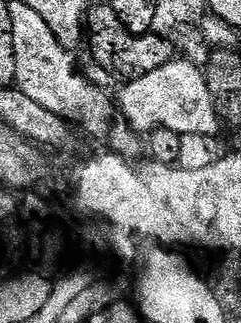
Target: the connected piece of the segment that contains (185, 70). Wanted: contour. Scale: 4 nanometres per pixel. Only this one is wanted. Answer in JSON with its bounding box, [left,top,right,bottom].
[116,60,224,135]

